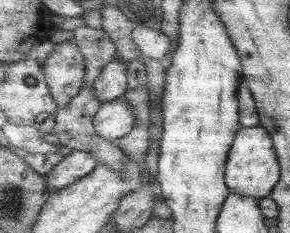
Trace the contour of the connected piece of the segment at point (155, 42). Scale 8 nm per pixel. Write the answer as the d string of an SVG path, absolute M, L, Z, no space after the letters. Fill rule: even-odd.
M133 26L131 42L139 48L139 52L149 60L159 60L165 64L167 54L171 54L171 38L163 36L159 30L149 30L145 26Z

